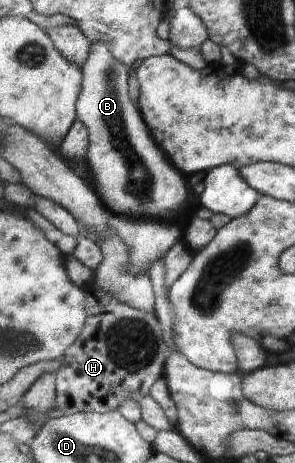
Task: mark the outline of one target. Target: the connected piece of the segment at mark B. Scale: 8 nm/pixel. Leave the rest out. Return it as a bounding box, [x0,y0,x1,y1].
[76,41,187,220]

